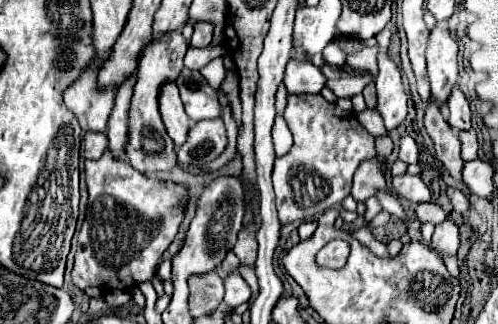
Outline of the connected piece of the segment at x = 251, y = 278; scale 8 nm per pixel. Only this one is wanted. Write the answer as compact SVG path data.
M239 265L237 273L239 273L239 275L245 279L245 283L251 287L251 293L255 295L255 293L257 293L257 277L255 277L255 271L253 271L253 267L245 267L245 265Z

